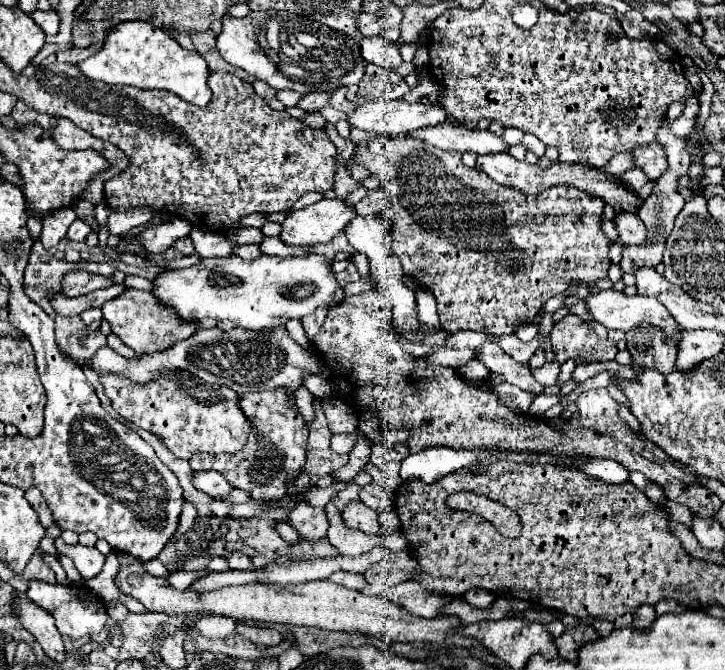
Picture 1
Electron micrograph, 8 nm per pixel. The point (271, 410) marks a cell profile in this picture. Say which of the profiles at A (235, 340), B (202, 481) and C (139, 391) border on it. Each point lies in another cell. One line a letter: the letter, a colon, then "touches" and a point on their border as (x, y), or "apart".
A: touches (269, 389)
B: touches (217, 472)
C: touches (245, 443)

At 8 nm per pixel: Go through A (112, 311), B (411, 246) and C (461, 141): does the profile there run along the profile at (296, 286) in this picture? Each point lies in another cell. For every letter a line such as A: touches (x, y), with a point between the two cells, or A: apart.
A: touches (169, 310)
B: apart
C: apart

